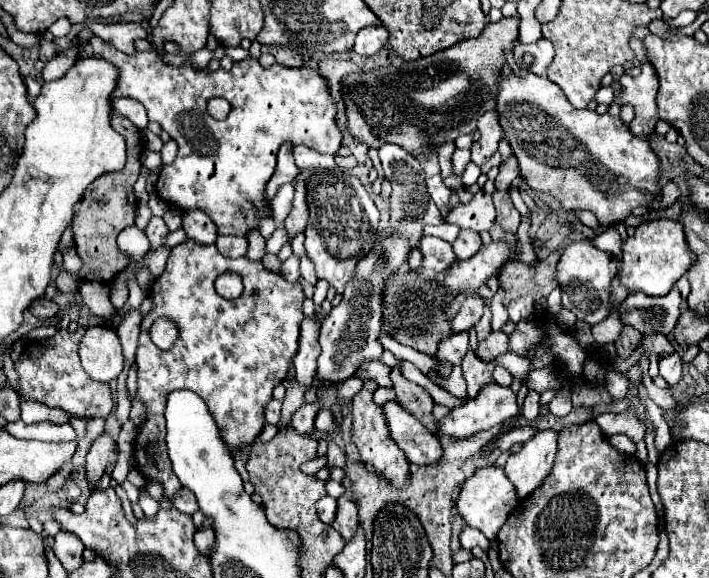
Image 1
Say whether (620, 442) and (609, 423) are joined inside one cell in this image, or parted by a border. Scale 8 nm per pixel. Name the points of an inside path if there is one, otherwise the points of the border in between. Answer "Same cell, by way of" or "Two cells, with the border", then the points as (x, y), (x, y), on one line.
Two cells, with the border (607, 437), (613, 436), (614, 434), (625, 434), (626, 436), (628, 436), (628, 438), (630, 438), (630, 440), (633, 440), (636, 444)

